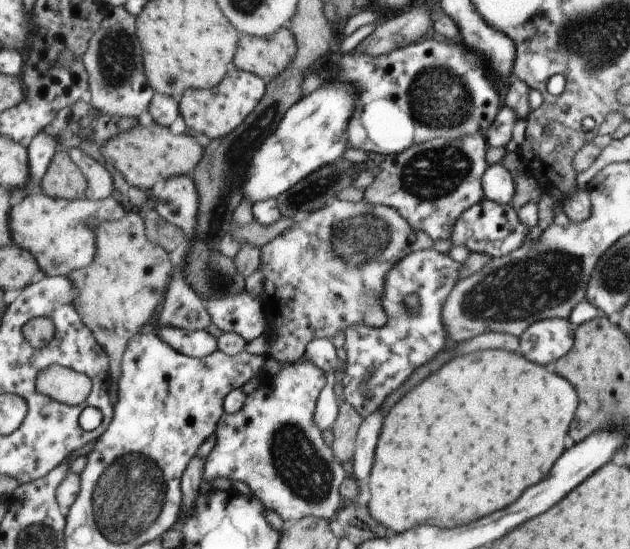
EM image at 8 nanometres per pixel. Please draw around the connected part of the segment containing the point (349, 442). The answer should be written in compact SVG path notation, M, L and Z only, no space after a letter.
M340 402L338 414L330 427L333 439L331 448L341 463L355 457L356 434L359 433L363 417L349 404Z

